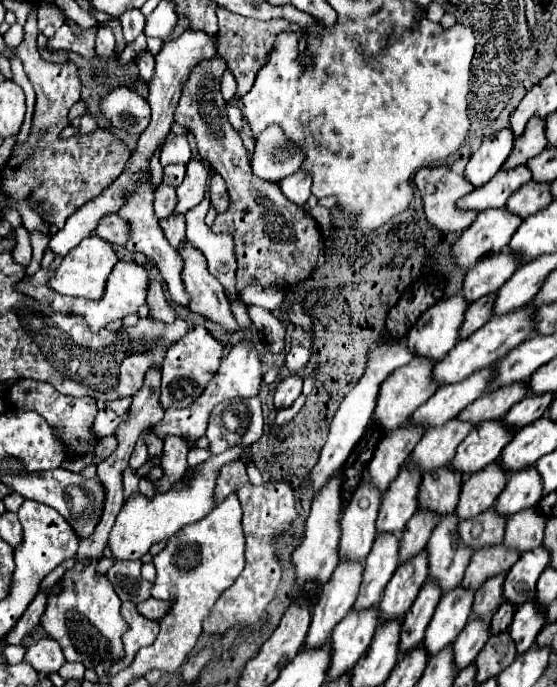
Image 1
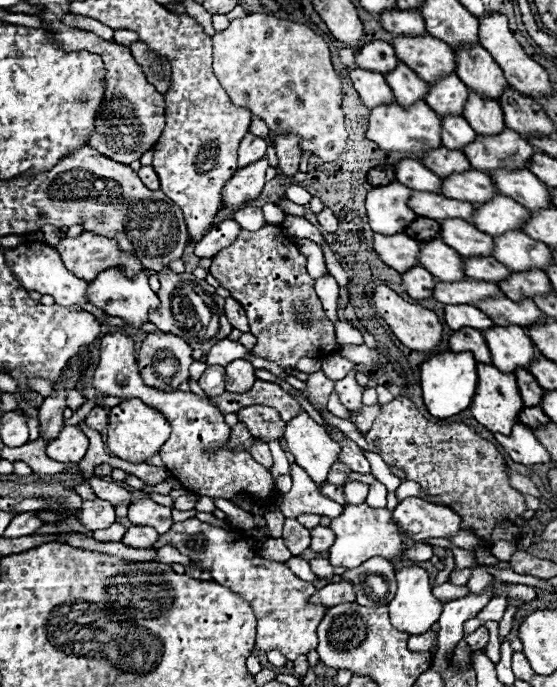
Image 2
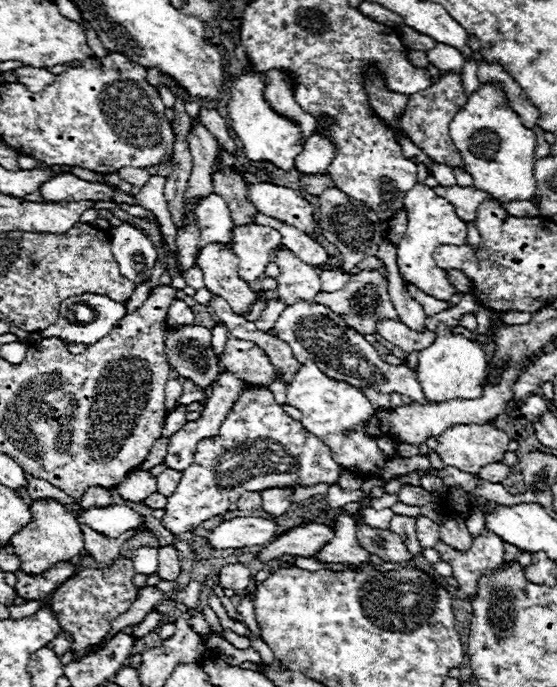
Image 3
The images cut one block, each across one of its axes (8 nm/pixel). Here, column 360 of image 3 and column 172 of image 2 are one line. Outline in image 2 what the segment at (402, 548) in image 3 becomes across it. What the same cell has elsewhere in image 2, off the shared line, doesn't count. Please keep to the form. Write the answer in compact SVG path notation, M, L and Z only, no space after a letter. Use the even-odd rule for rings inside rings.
M190 518L172 524L172 528L156 540L156 548L166 544L174 546L178 552L190 556L198 568L210 572L214 582L222 582L222 586L228 586L234 594L250 602L258 620L256 648L262 652L280 650L288 660L294 660L300 654L308 654L312 648L316 648L316 626L326 614L324 606L308 604L308 598L316 592L316 588L292 574L288 566L264 560L258 550L250 548L246 538L240 534L240 530L224 530L200 522L198 518Z

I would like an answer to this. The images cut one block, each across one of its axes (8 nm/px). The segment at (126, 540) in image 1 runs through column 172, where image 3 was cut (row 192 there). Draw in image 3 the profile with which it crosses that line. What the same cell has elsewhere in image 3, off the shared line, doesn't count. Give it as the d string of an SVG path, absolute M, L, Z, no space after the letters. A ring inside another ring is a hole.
M482 84L476 94L472 94L466 102L466 106L452 118L450 124L450 136L458 152L464 160L464 170L472 176L474 188L484 190L498 198L500 202L514 202L514 200L532 200L536 196L536 180L532 174L534 168L534 148L536 148L536 136L530 128L526 128L520 122L520 116L508 108L504 92L494 84Z

